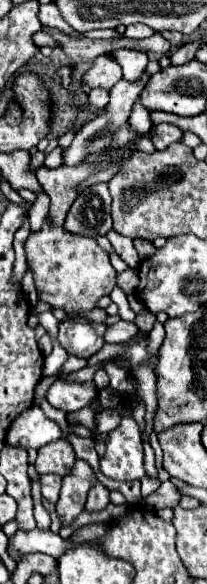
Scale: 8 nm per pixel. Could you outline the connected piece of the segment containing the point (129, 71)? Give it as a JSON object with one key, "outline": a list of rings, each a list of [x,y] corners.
{"outline":[[[110,50],[112,58],[116,58],[124,70],[124,80],[128,82],[138,82],[142,78],[142,72],[148,64],[148,56],[144,52],[136,50]]]}

